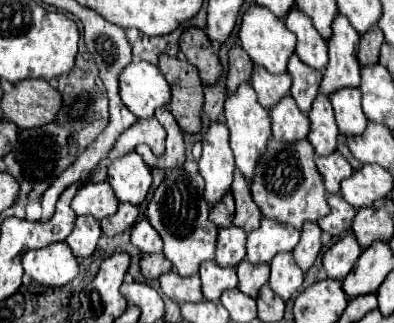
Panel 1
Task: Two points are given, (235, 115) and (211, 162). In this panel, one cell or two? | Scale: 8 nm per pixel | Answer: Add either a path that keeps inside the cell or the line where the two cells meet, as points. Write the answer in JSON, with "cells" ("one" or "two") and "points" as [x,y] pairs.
{"cells":"two","points":[[225,123],[229,129],[229,140],[235,157],[235,164],[237,170]]}

